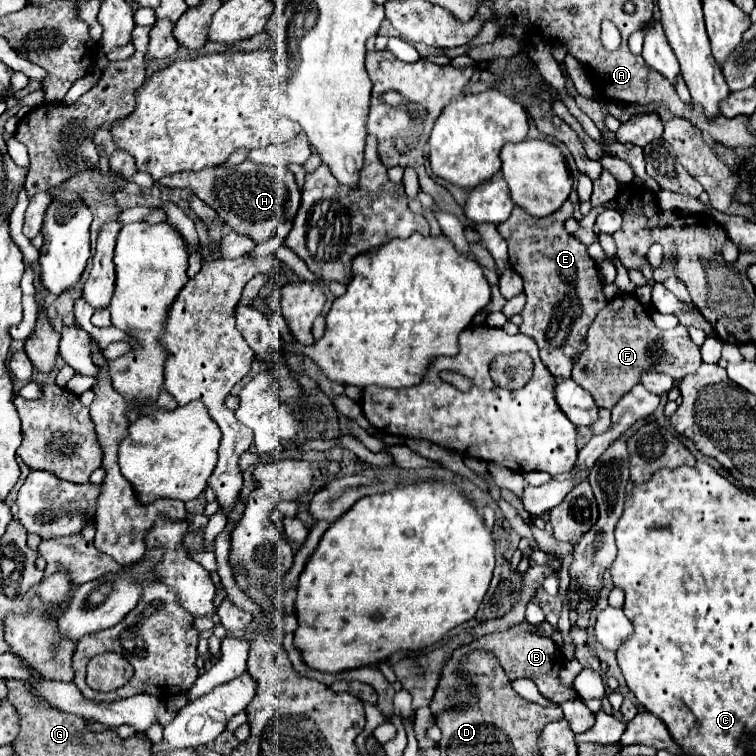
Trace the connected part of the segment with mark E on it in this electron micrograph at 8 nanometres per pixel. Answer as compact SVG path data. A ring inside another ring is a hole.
M566 202L550 216L534 218L520 208L512 210L512 216L498 226L500 236L508 244L510 266L524 280L524 294L528 302L522 310L520 332L536 340L544 366L556 378L570 378L572 366L584 350L584 336L608 302L602 288L596 262L588 256L586 246L566 232L564 220L572 216L572 204Z

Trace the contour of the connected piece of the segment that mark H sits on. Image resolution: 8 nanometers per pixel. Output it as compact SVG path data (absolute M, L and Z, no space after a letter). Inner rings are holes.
M252 160L228 168L226 162L218 168L204 168L200 172L180 172L160 180L170 188L186 188L196 194L204 204L218 212L218 218L234 232L252 238L254 242L268 240L280 222L280 218L294 218L300 206L300 192L294 174L284 166L264 166Z

